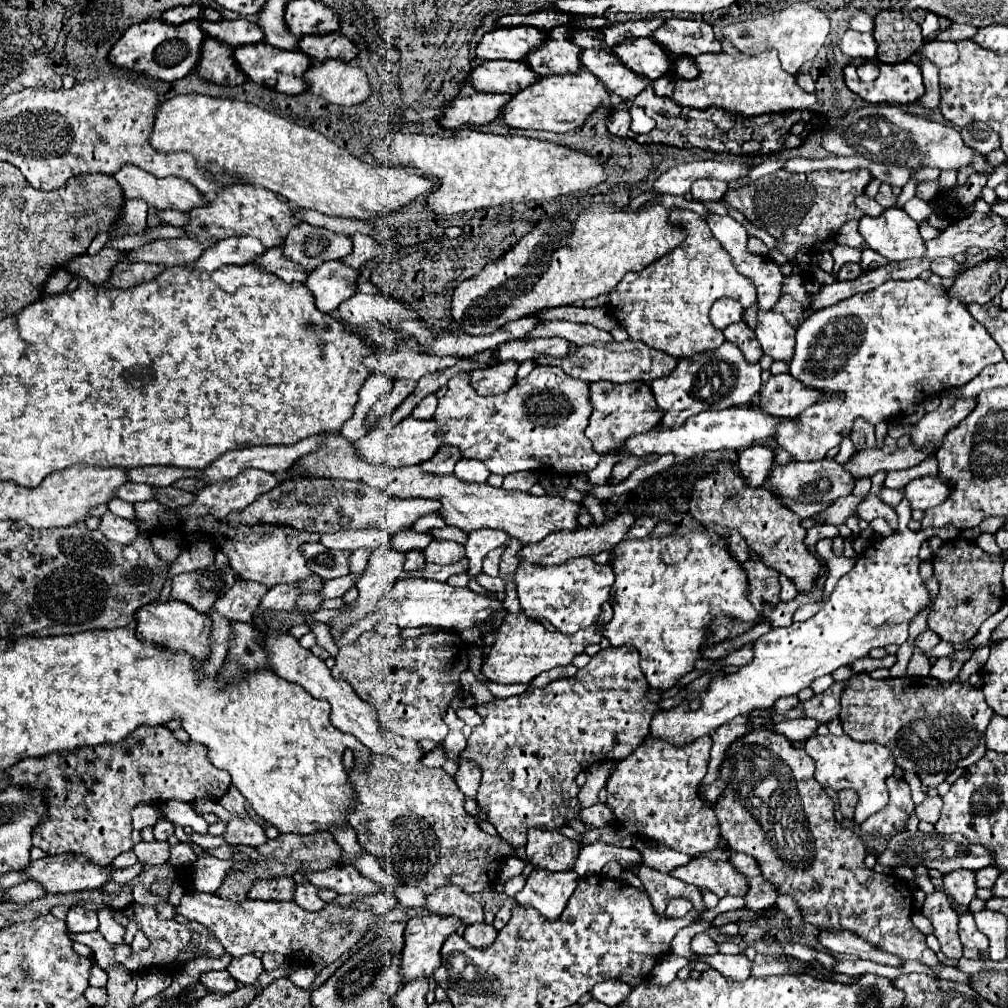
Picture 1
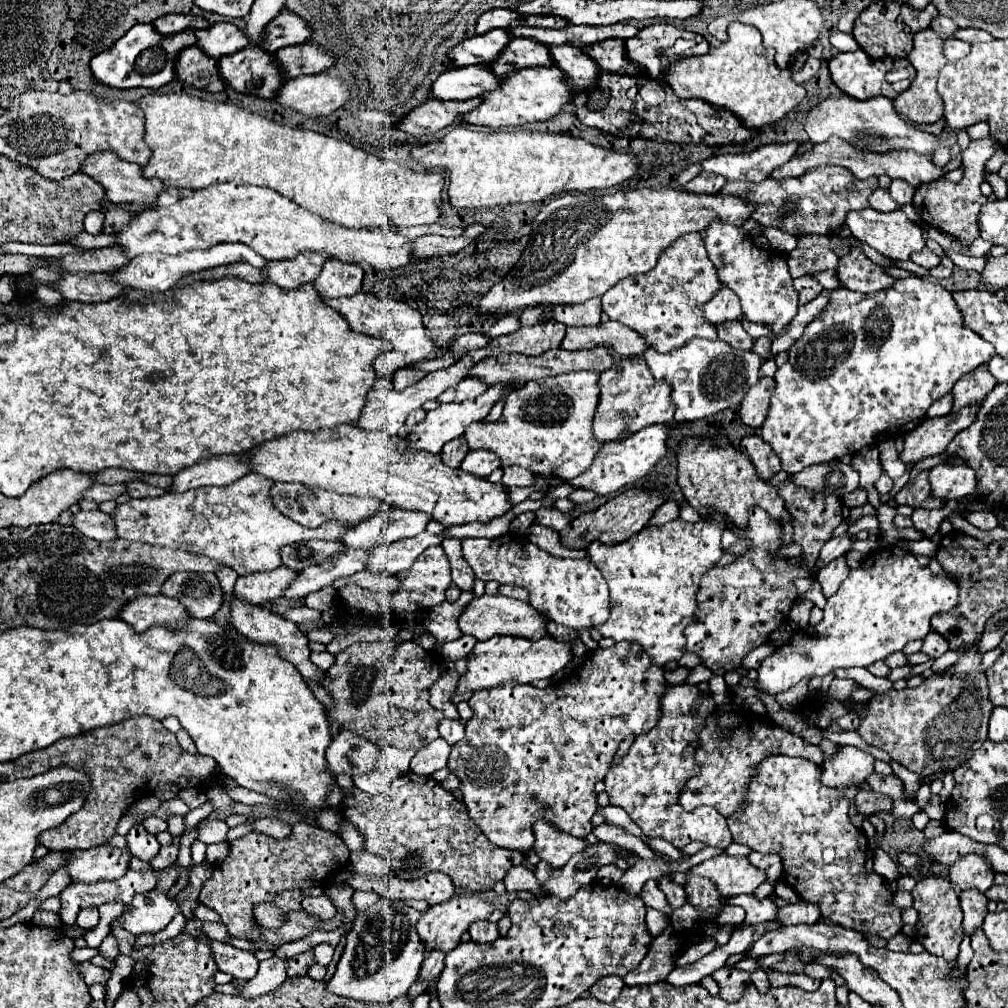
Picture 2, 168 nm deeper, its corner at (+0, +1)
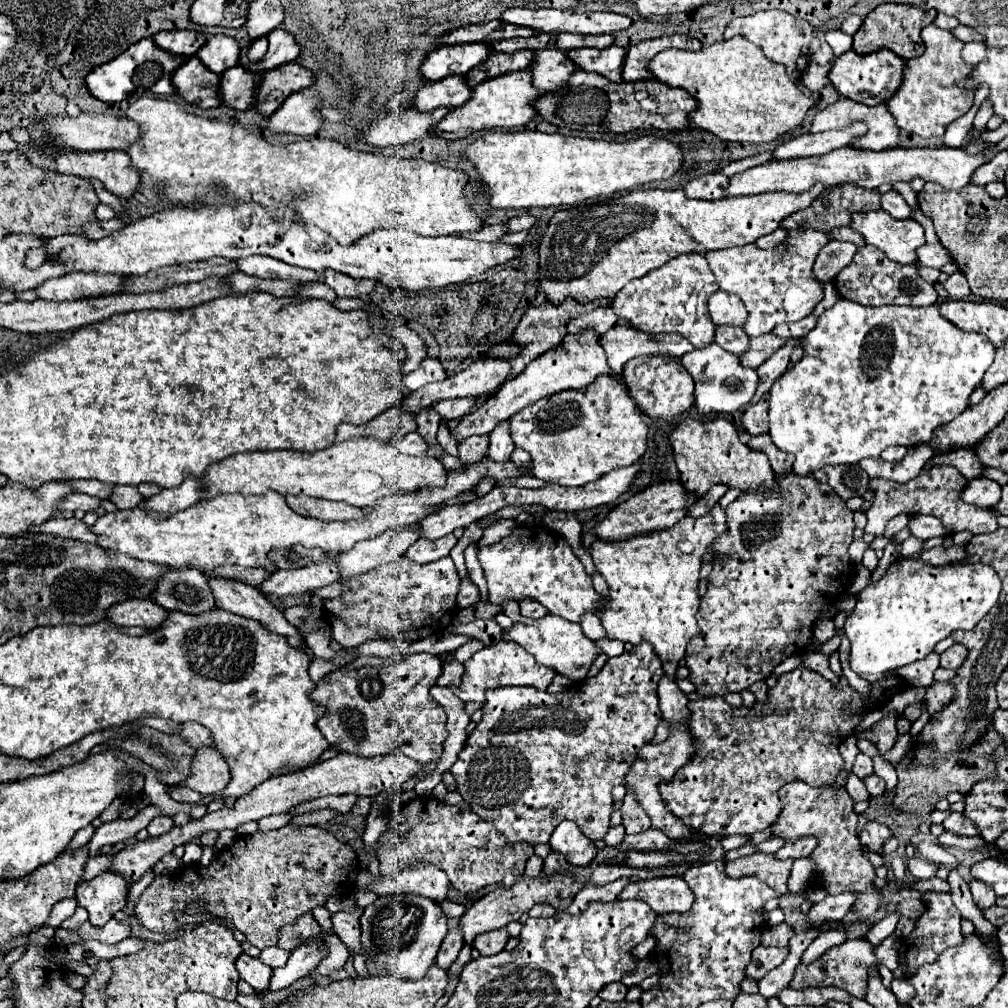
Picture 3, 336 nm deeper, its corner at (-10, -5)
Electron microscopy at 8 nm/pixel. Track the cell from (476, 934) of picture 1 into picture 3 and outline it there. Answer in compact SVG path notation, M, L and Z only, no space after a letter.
M500 928L500 930L490 930L490 932L484 932L480 936L476 936L474 940L474 948L484 954L484 956L492 956L492 954L498 954L504 950L506 942L508 942L510 934L506 928Z

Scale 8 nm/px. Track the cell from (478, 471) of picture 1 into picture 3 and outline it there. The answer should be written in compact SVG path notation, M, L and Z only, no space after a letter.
M508 422L498 424L494 432L490 434L490 448L488 448L488 458L494 462L508 462L510 454L514 452L514 444L510 438L510 426Z

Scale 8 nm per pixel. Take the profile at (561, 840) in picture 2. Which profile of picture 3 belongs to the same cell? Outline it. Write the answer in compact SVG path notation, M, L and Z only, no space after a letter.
M564 820L554 828L548 844L554 852L560 852L572 866L588 866L598 852L594 842L584 838L578 824L572 824L570 820Z

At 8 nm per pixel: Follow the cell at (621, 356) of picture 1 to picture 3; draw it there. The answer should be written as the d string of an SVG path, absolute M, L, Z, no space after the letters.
M476 360L466 370L446 378L444 382L422 386L412 396L408 396L402 402L402 406L404 410L418 414L420 408L432 406L434 402L440 402L446 398L458 398L458 396L482 398L492 394L496 388L500 388L508 376L510 376L508 360Z

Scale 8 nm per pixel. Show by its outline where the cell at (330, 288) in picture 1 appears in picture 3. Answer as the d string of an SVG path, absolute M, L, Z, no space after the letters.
M334 270L324 272L324 282L340 296L340 298L366 298L372 290L376 280L354 280L346 274L338 274Z

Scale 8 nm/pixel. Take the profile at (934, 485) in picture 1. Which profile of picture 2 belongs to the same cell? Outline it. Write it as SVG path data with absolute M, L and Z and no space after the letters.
M940 464L930 470L930 486L936 498L960 500L960 498L974 496L978 478L974 470L966 464L956 464L956 466Z

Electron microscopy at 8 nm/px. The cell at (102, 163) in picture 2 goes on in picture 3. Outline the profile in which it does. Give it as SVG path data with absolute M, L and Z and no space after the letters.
M120 150L104 152L70 152L60 154L58 172L74 174L88 180L100 180L104 188L122 200L130 200L140 186L140 172L132 166L130 156Z

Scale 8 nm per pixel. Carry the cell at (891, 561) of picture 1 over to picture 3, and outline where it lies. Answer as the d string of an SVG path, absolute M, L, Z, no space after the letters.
M912 558L896 560L878 582L858 592L856 606L846 618L850 668L856 674L880 674L924 658L952 630L972 630L996 604L1000 590L1000 578L982 562L928 566Z

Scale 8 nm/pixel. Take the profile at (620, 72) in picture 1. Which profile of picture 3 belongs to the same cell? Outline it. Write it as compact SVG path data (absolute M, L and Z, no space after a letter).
M540 50L532 64L534 84L542 92L554 92L568 84L578 66L562 50Z

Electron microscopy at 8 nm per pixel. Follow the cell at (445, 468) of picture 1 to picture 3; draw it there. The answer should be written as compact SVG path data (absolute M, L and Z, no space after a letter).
M470 436L464 444L458 444L458 458L464 464L474 464L482 460L488 452L488 436Z

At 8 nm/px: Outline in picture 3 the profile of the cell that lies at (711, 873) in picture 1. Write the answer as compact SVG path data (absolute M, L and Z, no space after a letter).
M750 854L750 856L742 856L736 860L726 862L726 876L740 880L744 876L756 876L758 880L766 882L772 890L776 890L778 894L788 892L786 890L786 880L790 876L790 868L792 862L790 860L776 860L772 854Z

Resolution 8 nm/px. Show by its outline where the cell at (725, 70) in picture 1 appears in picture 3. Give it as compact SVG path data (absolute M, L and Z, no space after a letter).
M740 34L720 44L706 46L700 52L688 52L688 50L678 50L678 48L664 50L650 60L648 68L652 68L652 74L656 76L656 80L668 86L684 88L696 98L698 110L692 112L690 116L690 122L696 128L708 130L716 134L718 138L730 140L730 142L772 142L778 136L796 128L804 120L806 112L814 106L814 100L802 94L800 88L788 78L782 64L768 60L756 44L752 44Z

